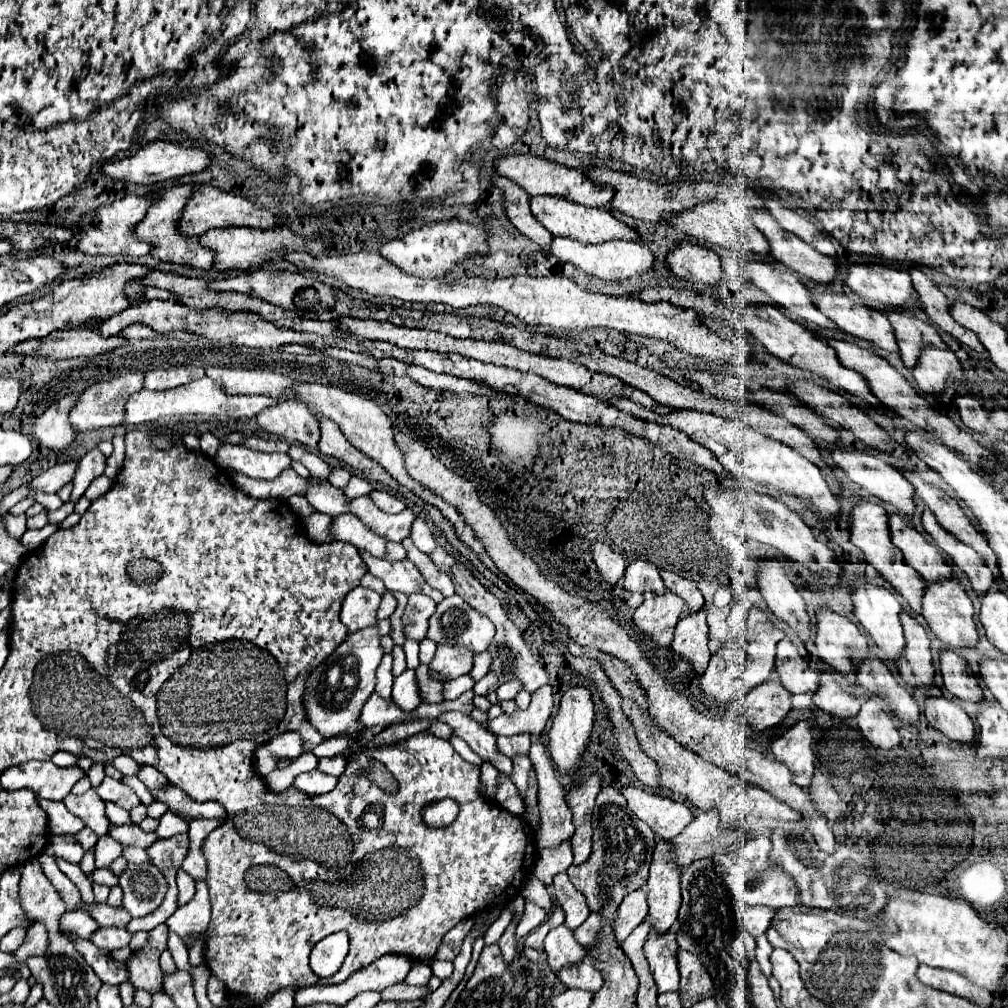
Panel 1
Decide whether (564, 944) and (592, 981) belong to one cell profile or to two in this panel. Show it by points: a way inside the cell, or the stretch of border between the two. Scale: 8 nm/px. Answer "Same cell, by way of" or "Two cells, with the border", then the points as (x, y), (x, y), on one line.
Two cells, with the border (557, 973), (558, 970), (564, 969), (566, 966), (576, 965), (577, 963), (580, 963), (580, 960), (586, 955), (586, 952), (588, 950)

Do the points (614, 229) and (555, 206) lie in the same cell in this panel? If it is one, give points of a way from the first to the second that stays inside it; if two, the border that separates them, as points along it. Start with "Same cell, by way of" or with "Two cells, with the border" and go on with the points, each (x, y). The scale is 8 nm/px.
Same cell, by way of (584, 222)

